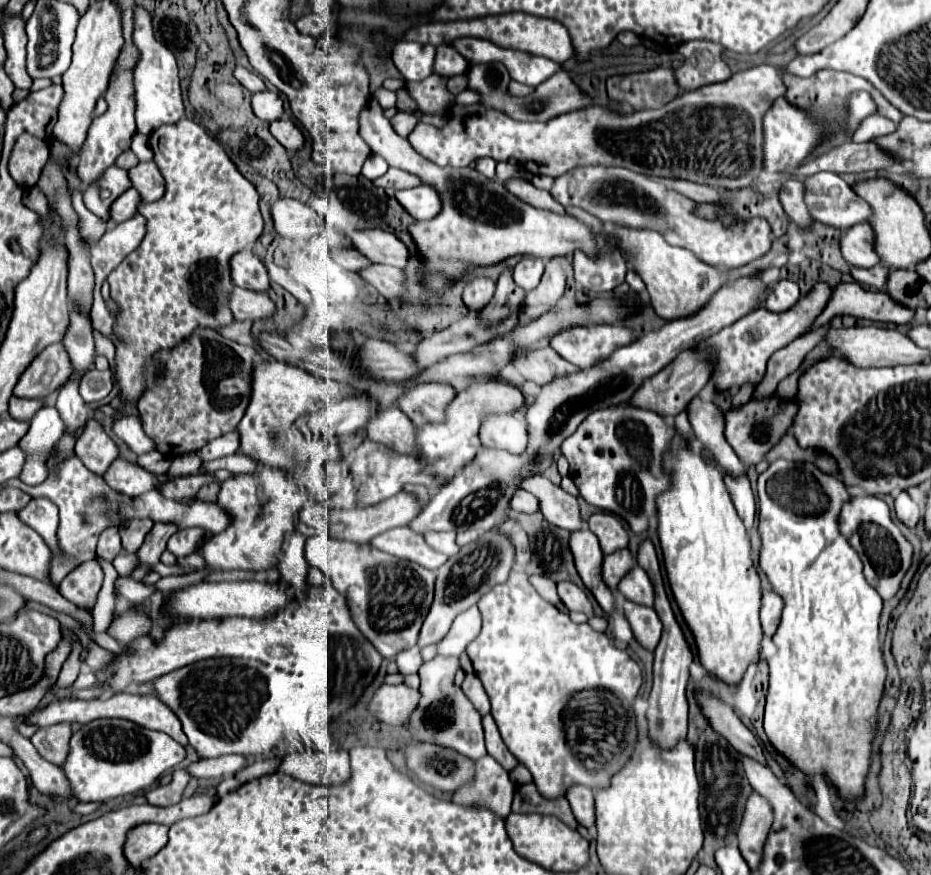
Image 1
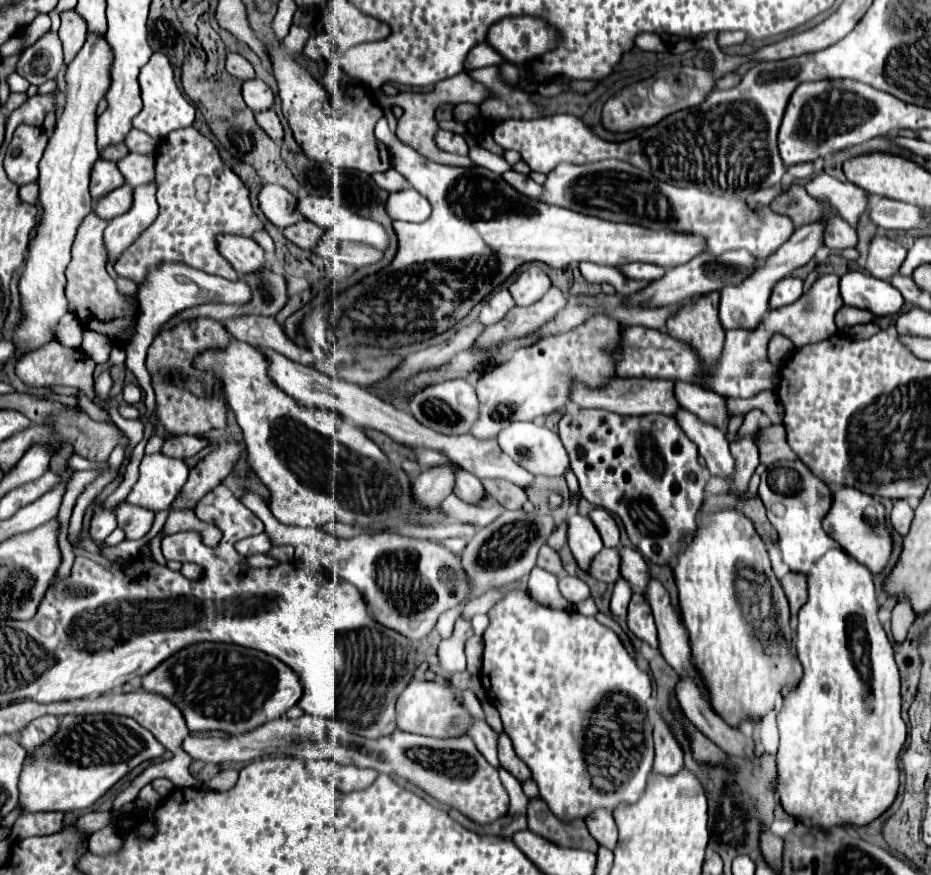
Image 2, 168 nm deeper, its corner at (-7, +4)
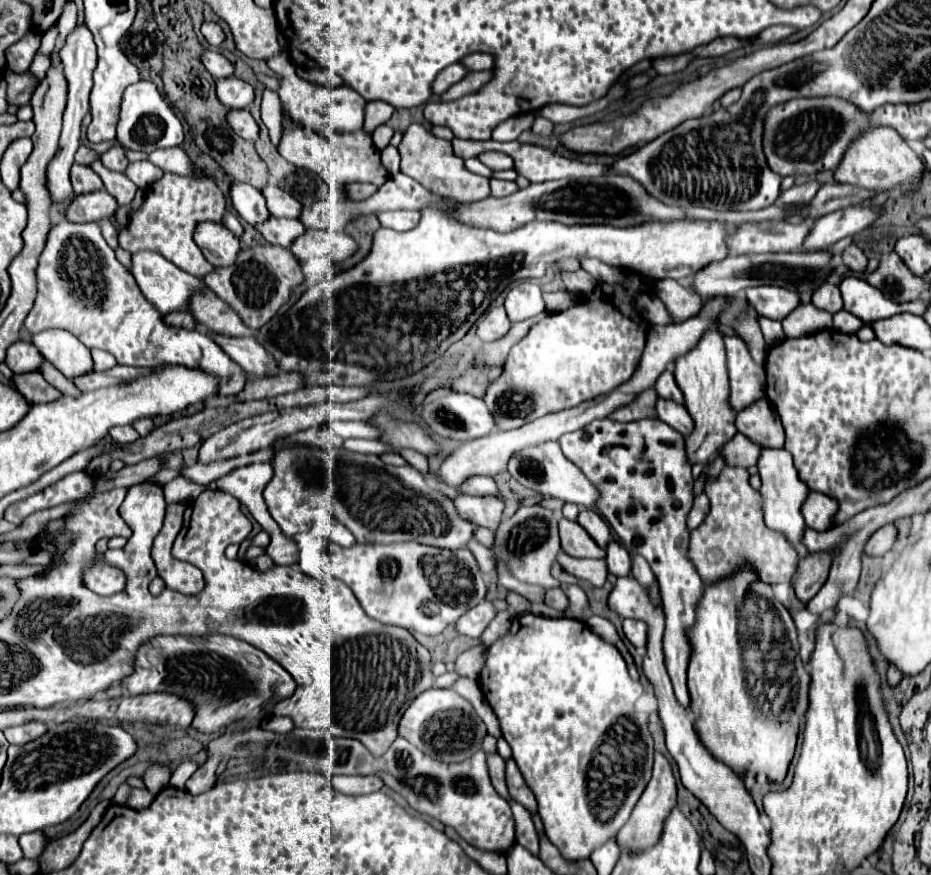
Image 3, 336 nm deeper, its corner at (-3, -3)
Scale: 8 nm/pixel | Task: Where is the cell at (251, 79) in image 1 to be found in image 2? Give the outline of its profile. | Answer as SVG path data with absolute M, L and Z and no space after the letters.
M227 53L227 71L233 77L241 79L241 81L249 81L249 79L255 79L257 77L253 65L245 57L241 57L237 53Z

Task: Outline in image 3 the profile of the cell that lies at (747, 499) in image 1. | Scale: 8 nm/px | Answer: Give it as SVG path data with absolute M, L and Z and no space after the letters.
M657 398L655 410L657 410L657 418L667 422L669 426L673 426L681 434L689 434L689 430L693 428L693 420L687 414L683 404L677 404L677 402L665 400L665 398Z

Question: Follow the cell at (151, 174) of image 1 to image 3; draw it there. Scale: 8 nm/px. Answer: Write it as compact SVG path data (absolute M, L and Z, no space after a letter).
M111 146L107 152L103 152L101 156L99 156L99 160L103 162L103 166L105 168L109 168L109 170L115 170L115 172L123 172L125 168L127 168L127 164L129 164L129 160L127 160L127 156L125 156L125 150L121 148L121 146Z

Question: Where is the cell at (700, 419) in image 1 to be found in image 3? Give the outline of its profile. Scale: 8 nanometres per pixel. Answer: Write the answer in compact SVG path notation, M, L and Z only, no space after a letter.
M665 370L665 372L659 376L659 380L657 380L657 384L655 384L655 390L657 390L657 394L659 394L661 398L669 398L669 400L675 400L675 402L683 404L683 394L681 394L681 390L679 390L679 386L677 386L671 370Z

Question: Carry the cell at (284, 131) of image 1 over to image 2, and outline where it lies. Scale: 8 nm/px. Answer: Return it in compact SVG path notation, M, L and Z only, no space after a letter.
M273 109L257 113L255 119L257 119L257 123L269 133L269 137L271 137L273 141L277 141L277 143L283 141L285 131L283 131L283 125L281 125L281 121L279 121L279 117L277 117L277 113L275 113Z

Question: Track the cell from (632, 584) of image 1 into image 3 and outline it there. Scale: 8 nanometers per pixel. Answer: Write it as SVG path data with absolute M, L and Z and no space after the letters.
M611 540L607 544L607 568L611 574L615 576L627 576L631 574L631 556L625 550L625 546L621 546L617 540Z

